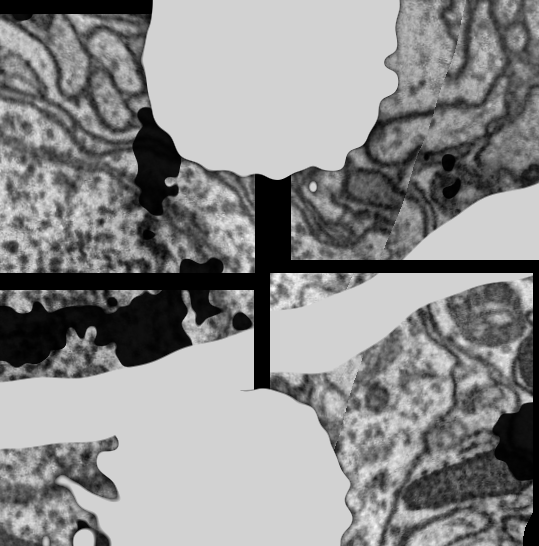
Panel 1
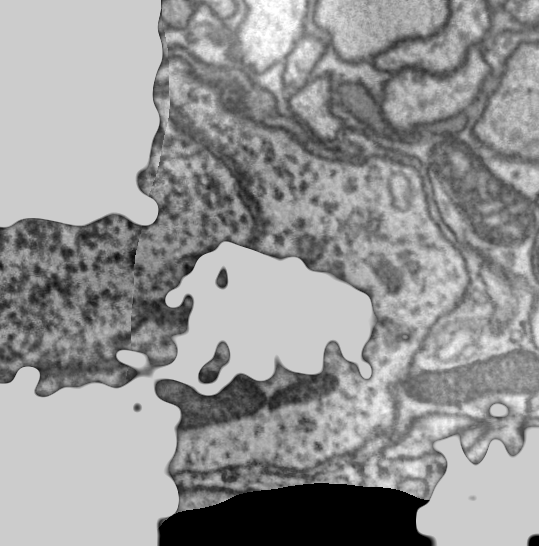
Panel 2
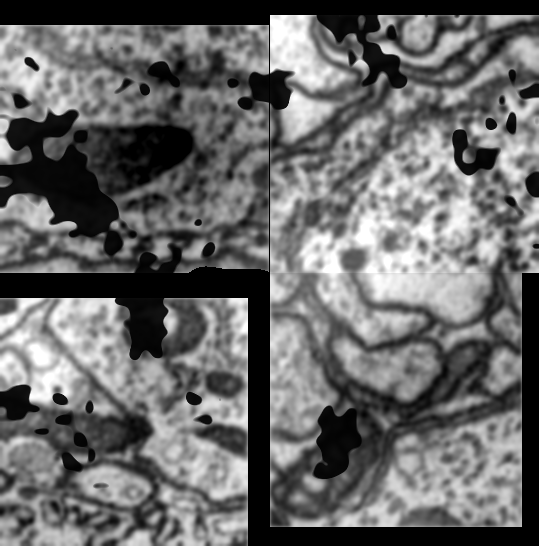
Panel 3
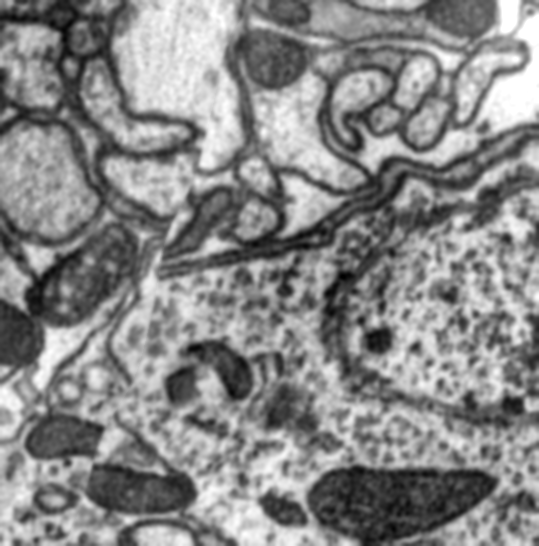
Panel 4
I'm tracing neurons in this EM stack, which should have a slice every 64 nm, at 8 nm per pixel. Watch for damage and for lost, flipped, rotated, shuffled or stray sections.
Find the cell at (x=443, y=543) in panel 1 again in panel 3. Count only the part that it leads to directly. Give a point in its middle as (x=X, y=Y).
(x=113, y=484)

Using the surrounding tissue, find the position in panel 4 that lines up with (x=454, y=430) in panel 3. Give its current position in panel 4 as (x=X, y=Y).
(x=196, y=275)

